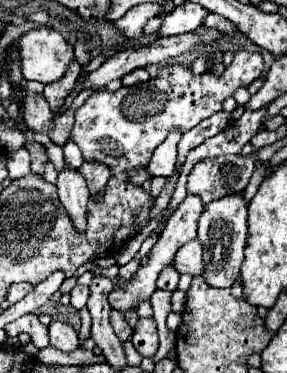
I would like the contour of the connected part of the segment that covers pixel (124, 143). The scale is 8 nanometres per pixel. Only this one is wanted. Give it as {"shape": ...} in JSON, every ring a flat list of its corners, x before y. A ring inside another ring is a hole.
{"shape":[[236,52,222,76,194,76,184,66,164,66,158,76,136,86,122,86,118,92,96,90,78,110,72,128,72,140,82,150,84,160,104,162,112,172,124,168,148,166,148,160,158,144,164,142,168,130,178,126,182,132,194,128,210,114,222,110,222,102,234,94,238,86,248,86,260,78,264,60,256,52]]}

